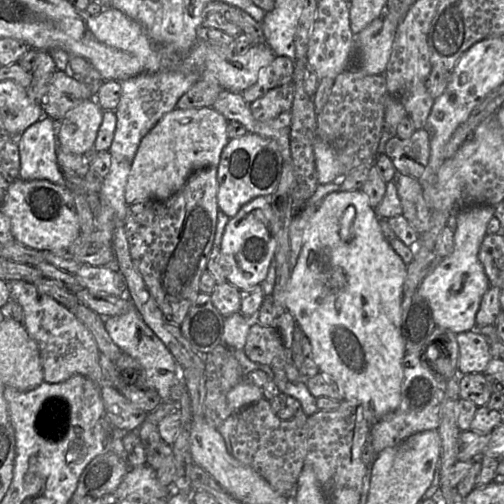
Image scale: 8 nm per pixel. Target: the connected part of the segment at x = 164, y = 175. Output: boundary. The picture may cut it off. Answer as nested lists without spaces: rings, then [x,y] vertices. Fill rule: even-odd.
[[[212,107],[175,109],[165,114],[139,145],[125,188],[128,206],[148,200],[166,200],[183,188],[193,172],[218,167],[221,154],[230,140],[227,134],[228,123],[229,121]]]

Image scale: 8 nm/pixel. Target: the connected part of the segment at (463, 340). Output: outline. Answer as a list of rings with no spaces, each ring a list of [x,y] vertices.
[[[476,330],[456,334],[459,347],[458,373],[483,373],[492,359],[490,345]]]

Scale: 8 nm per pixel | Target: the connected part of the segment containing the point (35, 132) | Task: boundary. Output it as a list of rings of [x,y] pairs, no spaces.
[[[43,116],[16,138],[21,179],[67,185],[57,162],[57,127],[58,123],[53,119]]]

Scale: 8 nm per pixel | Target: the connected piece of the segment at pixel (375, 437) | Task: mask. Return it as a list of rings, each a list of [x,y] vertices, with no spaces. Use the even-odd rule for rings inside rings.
[[[405,354],[402,367],[404,377],[399,406],[370,428],[370,440],[375,458],[383,449],[395,446],[417,432],[437,430],[439,426],[439,412],[447,380],[435,370],[432,362],[428,362],[420,354]]]

